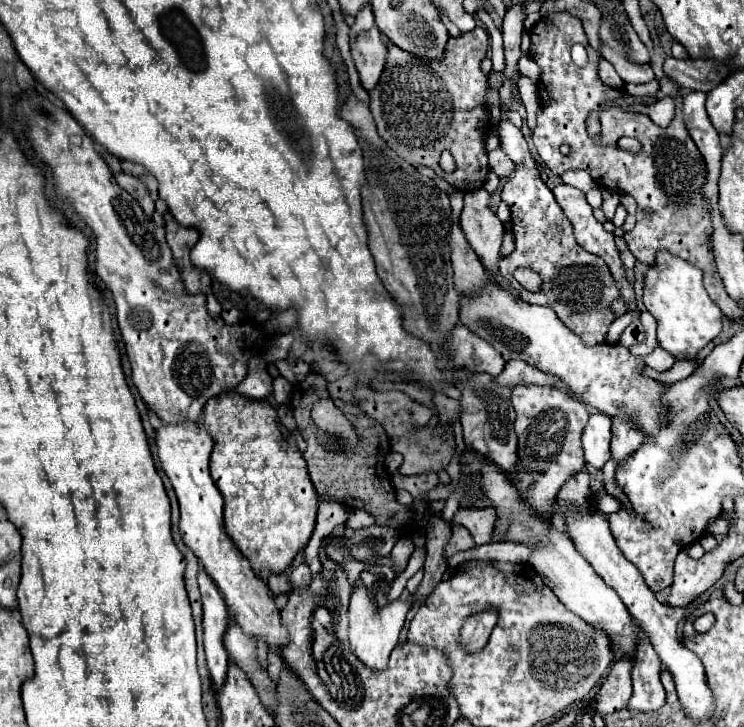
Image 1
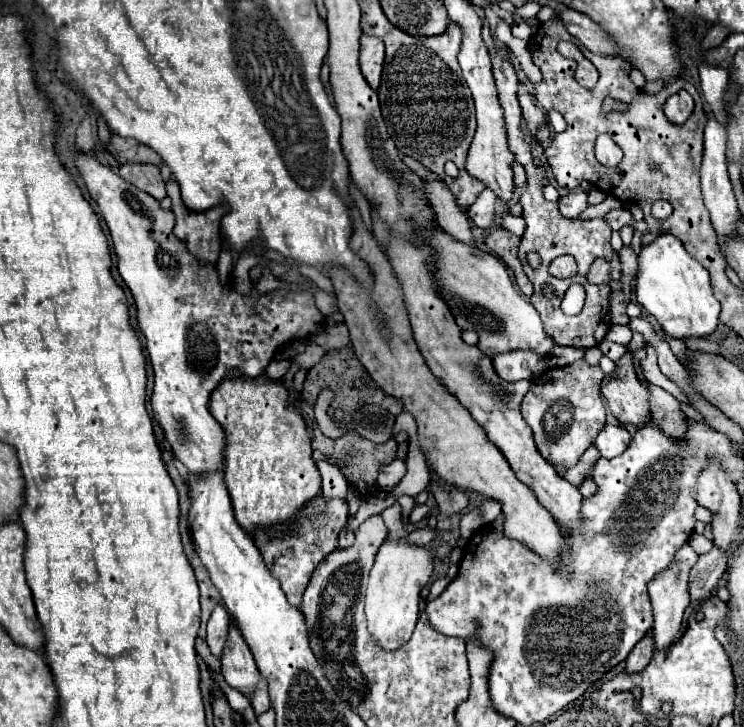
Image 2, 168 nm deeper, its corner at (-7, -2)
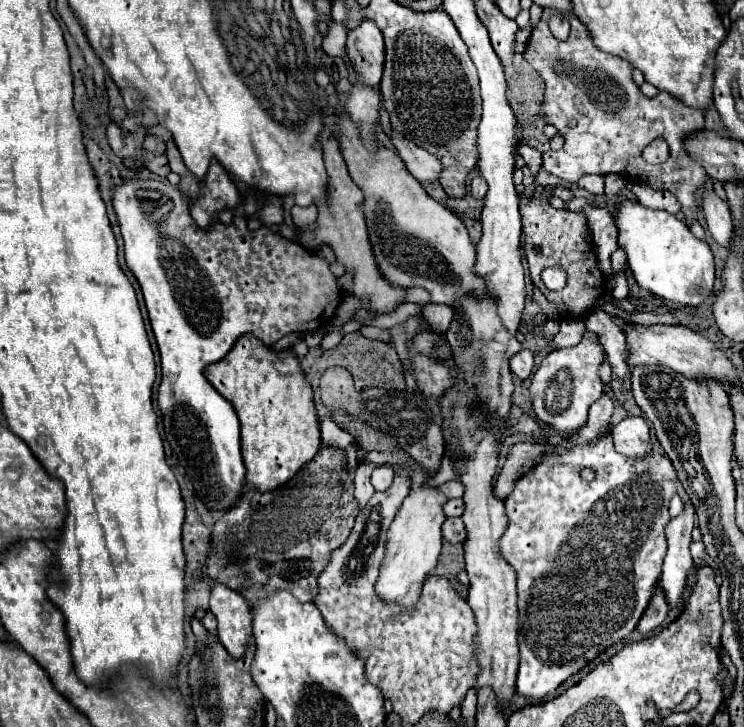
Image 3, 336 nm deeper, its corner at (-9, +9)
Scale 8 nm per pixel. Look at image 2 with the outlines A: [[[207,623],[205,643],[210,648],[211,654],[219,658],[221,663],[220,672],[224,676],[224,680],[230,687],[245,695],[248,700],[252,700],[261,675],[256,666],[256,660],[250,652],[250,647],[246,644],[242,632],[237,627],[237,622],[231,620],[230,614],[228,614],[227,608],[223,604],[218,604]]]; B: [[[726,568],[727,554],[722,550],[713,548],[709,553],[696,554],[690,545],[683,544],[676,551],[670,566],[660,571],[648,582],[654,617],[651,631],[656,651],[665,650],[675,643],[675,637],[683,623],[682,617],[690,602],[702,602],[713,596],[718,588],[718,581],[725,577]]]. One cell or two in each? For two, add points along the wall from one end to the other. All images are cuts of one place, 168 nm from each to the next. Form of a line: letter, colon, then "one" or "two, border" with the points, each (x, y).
A: two, border (231, 620), (225, 639), (219, 657)
B: two, border (699, 554), (688, 574), (688, 594), (691, 600)

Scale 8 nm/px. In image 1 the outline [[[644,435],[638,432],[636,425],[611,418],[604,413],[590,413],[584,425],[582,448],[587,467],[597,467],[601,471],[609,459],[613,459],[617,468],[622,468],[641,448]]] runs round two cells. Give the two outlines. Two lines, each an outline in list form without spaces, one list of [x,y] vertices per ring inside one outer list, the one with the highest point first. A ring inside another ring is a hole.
[[[590,413],[584,425],[582,434],[582,448],[587,467],[597,467],[601,471],[610,455],[610,441],[612,437],[612,418],[604,413]]]
[[[612,418],[612,437],[610,441],[611,459],[622,468],[626,460],[630,459],[641,448],[644,435],[638,432],[636,425],[625,423]]]

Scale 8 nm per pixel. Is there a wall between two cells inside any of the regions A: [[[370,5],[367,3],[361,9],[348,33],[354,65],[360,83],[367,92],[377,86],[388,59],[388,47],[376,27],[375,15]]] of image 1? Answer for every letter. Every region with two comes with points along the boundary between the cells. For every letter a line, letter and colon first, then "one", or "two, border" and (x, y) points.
A: two, border (375, 26), (362, 31), (350, 42)

